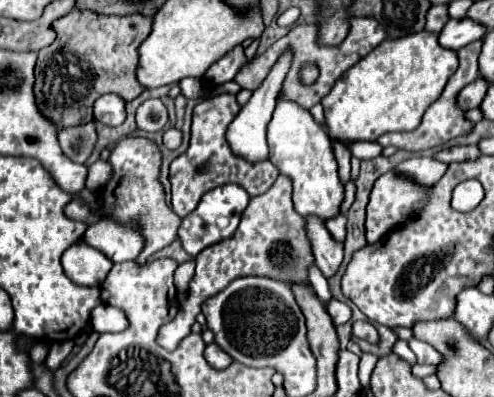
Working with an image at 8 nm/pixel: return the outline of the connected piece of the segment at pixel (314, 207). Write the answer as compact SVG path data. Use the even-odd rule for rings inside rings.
M283 96L277 98L277 108L269 122L267 140L271 144L271 162L277 166L279 174L289 176L293 182L293 204L301 216L315 214L323 220L339 214L339 204L343 200L343 184L337 176L337 162L333 154L331 140L325 128L315 122L311 112L297 102Z

